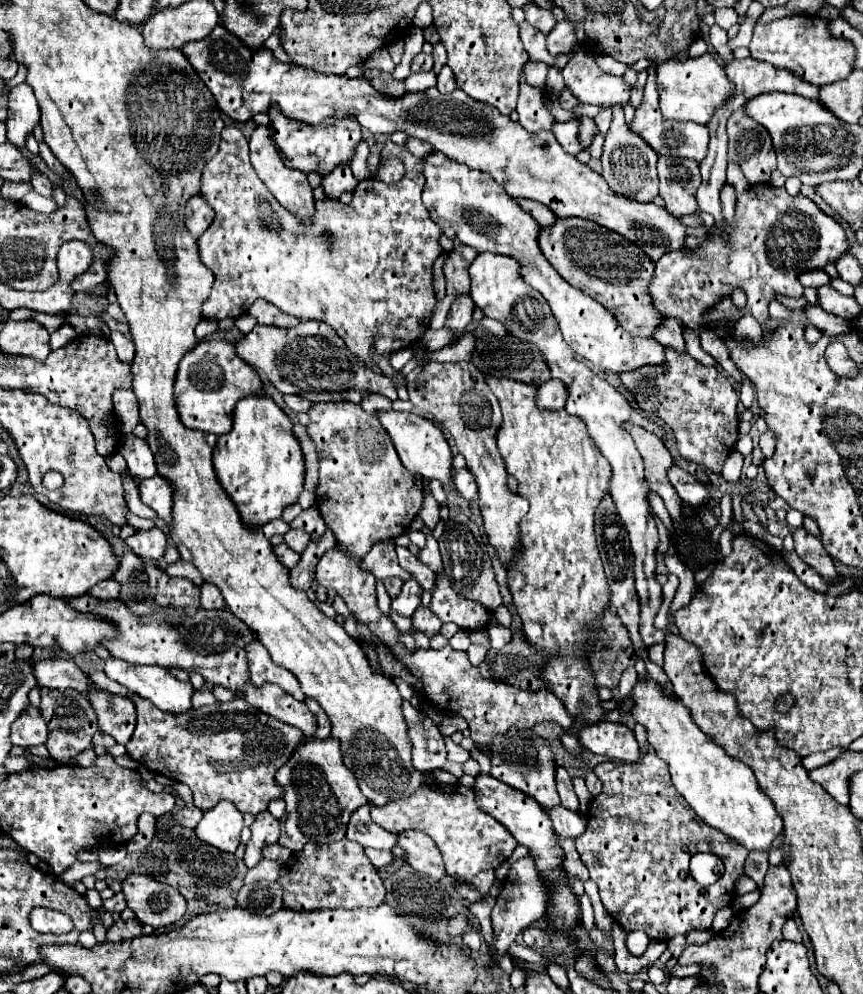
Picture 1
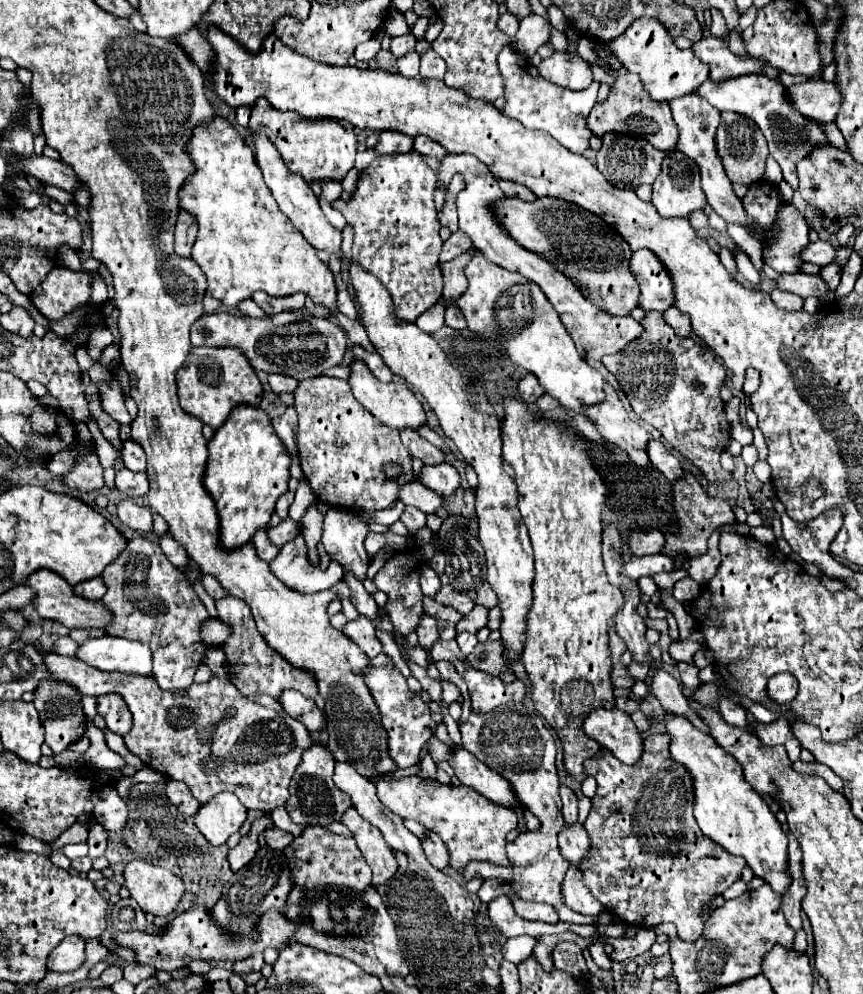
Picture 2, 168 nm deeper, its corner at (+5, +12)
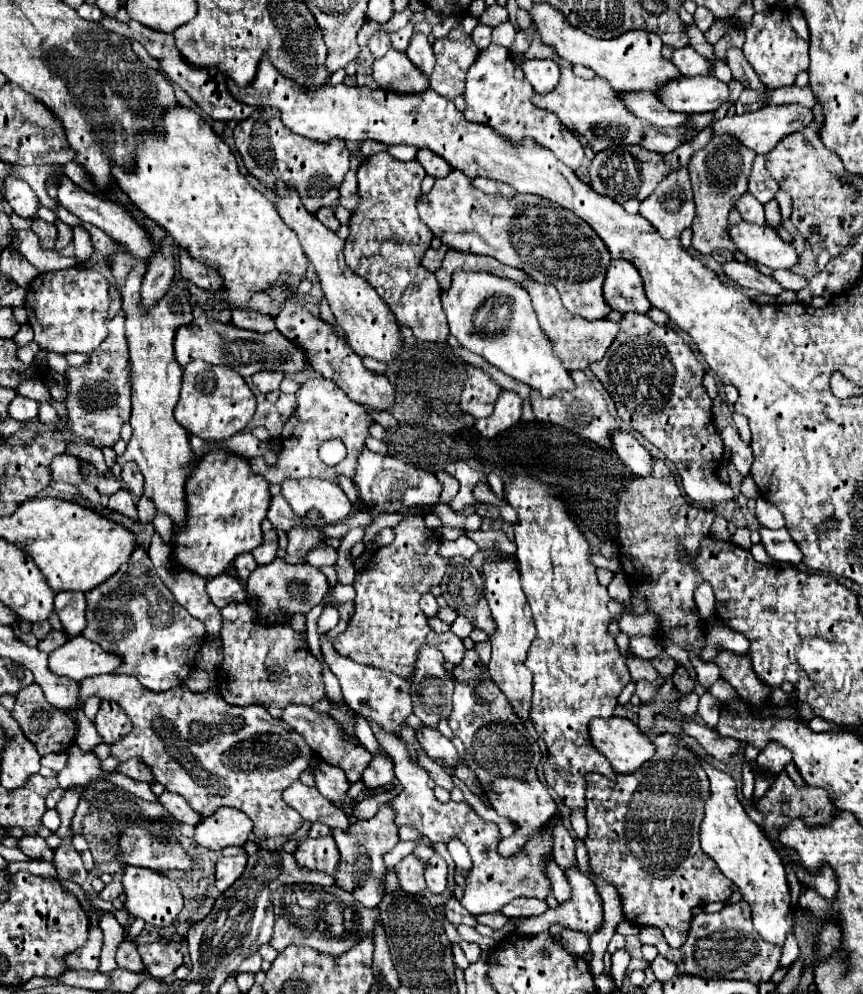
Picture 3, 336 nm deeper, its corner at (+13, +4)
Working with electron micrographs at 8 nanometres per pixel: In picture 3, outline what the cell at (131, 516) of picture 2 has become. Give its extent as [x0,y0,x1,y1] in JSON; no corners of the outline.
[108,491,138,521]

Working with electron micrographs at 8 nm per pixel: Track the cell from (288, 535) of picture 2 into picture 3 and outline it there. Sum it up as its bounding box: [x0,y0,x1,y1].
[252,529,278,565]

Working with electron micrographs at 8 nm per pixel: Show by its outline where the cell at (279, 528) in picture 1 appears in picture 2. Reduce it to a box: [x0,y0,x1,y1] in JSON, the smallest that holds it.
[289,479,314,521]

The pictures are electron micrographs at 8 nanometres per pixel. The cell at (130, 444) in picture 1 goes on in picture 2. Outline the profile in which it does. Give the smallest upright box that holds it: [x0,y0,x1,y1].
[122,439,146,471]

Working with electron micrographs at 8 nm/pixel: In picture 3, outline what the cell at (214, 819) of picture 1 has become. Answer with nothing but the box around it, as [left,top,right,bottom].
[194,807,252,851]

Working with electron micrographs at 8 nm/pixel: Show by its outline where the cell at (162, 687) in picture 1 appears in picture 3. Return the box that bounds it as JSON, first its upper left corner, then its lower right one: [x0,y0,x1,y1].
[50,635,122,681]

